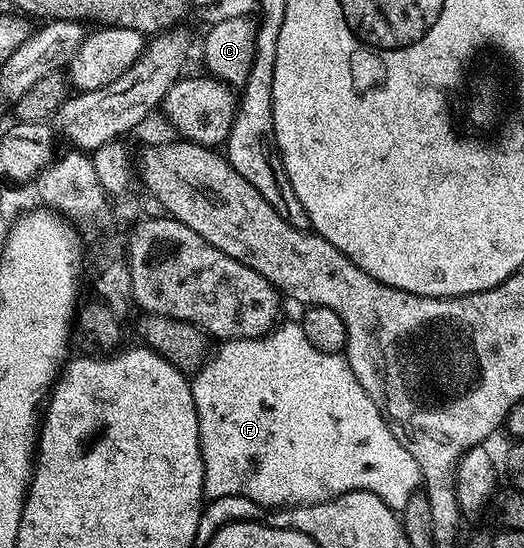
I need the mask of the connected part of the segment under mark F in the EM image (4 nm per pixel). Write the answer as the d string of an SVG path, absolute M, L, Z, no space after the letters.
M302 323L283 324L271 329L265 336L258 336L252 340L228 340L218 345L219 349L212 351L209 358L204 359L203 367L194 373L191 380L191 389L193 390L193 400L197 406L197 414L199 415L199 444L203 447L203 495L208 501L217 498L229 498L230 496L240 496L241 498L249 498L253 502L257 502L268 510L277 508L297 508L301 504L320 504L321 502L329 502L333 498L337 498L346 492L375 492L381 497L390 508L402 510L409 501L414 499L421 488L421 477L417 462L413 462L413 454L409 454L409 450L405 450L405 446L401 446L401 442L397 442L397 438L393 434L393 430L387 426L387 417L384 416L381 409L375 405L373 398L369 398L367 391L361 386L361 382L357 382L357 374L353 374L353 370L349 366L346 355L337 352L322 352L317 350L317 346L313 346L313 342L309 342L309 338L305 338L305 330Z

